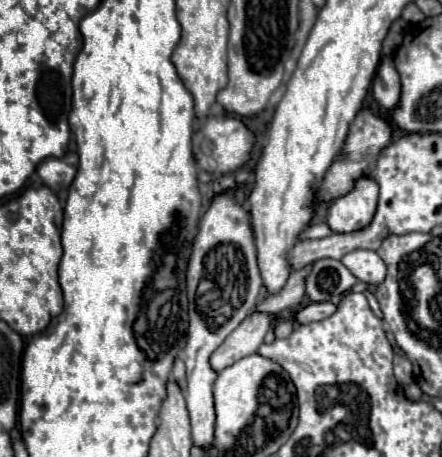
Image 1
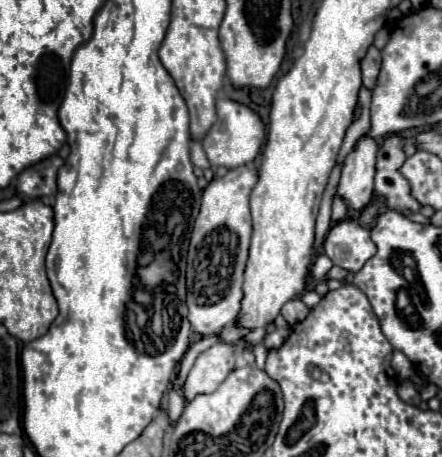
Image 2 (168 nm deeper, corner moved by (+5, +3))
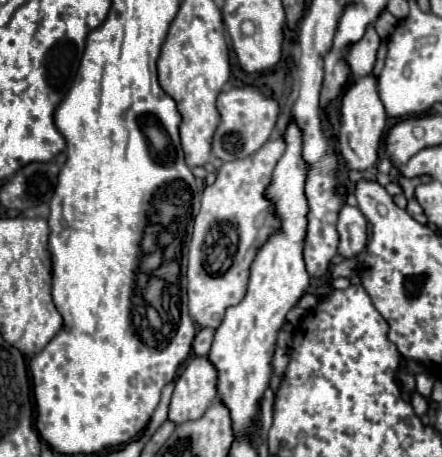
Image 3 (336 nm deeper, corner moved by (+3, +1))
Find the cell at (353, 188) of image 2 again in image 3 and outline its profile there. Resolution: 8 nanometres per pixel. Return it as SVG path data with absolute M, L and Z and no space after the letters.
M367 74L347 84L341 96L341 130L339 130L339 152L349 168L365 170L377 162L377 148L385 130L387 114L379 100L377 76Z

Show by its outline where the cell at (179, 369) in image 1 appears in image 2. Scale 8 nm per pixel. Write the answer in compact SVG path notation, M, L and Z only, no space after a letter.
M169 384L169 392L167 392L167 412L169 412L171 422L177 422L177 420L179 420L183 408L185 408L185 398L183 398L183 394L177 392L177 390L173 390L171 384Z

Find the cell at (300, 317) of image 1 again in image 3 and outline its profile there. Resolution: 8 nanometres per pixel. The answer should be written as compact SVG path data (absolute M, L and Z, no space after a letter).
M211 328L199 330L199 334L193 340L193 352L195 352L195 356L205 356L209 352L209 348L211 348L211 342L213 342L213 330Z

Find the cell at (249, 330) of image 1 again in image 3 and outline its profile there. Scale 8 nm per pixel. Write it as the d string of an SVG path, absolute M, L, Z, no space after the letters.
M193 356L175 382L169 420L181 424L197 420L217 398L217 370L205 356Z

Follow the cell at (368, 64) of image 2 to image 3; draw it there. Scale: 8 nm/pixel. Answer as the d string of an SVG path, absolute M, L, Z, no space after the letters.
M371 26L363 34L363 40L359 40L355 44L349 44L349 48L347 48L347 64L351 68L353 78L359 78L359 76L365 76L365 74L373 72L379 42L381 42L381 38L377 36L375 28Z

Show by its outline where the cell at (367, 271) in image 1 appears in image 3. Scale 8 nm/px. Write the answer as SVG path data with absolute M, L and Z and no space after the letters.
M345 204L337 222L339 232L339 254L345 258L353 258L367 248L367 220L357 206Z

